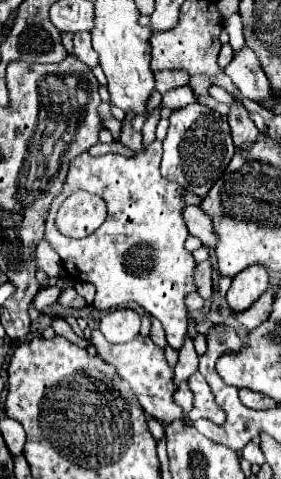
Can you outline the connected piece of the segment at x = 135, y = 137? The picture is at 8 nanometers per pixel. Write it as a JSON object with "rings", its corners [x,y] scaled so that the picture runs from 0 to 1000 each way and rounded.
{"rings":[[[448,236],[448,248],[434,253],[434,282],[427,282],[427,299],[441,299],[448,307],[463,307],[484,319],[505,319],[505,278],[470,269],[470,248],[484,244],[484,236]]]}

